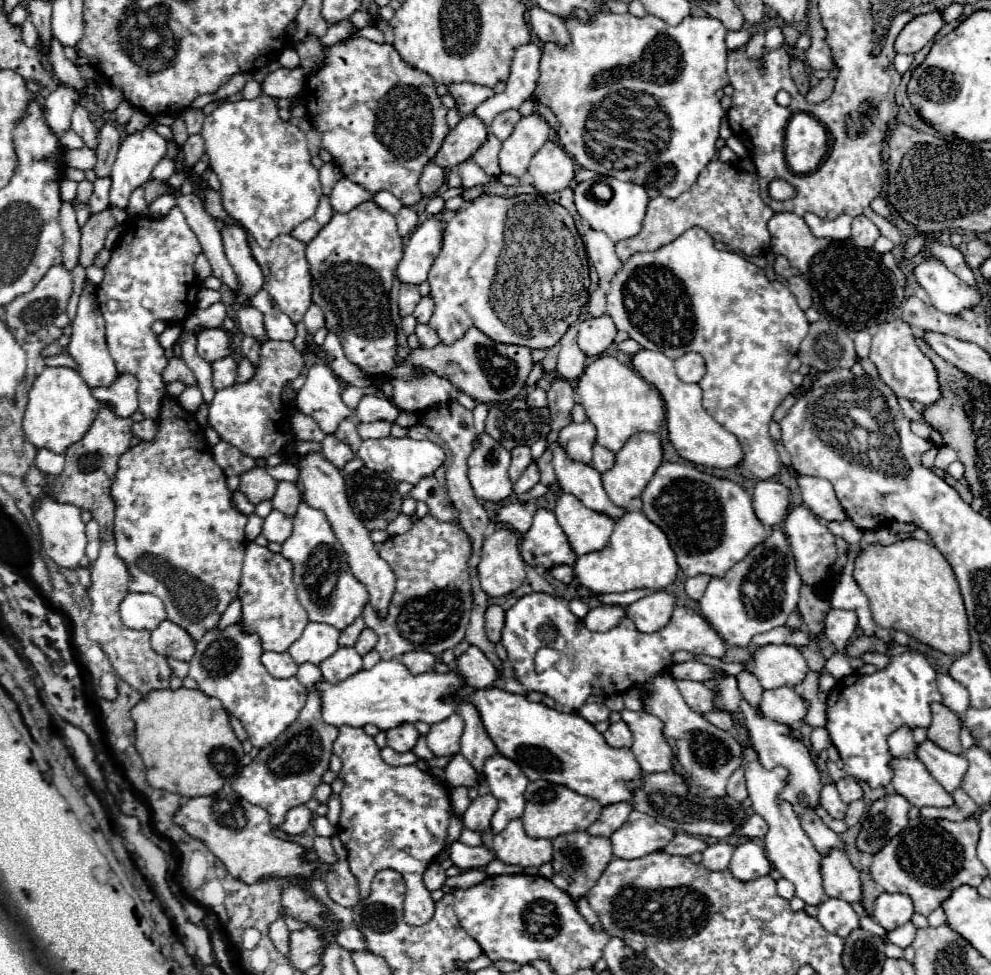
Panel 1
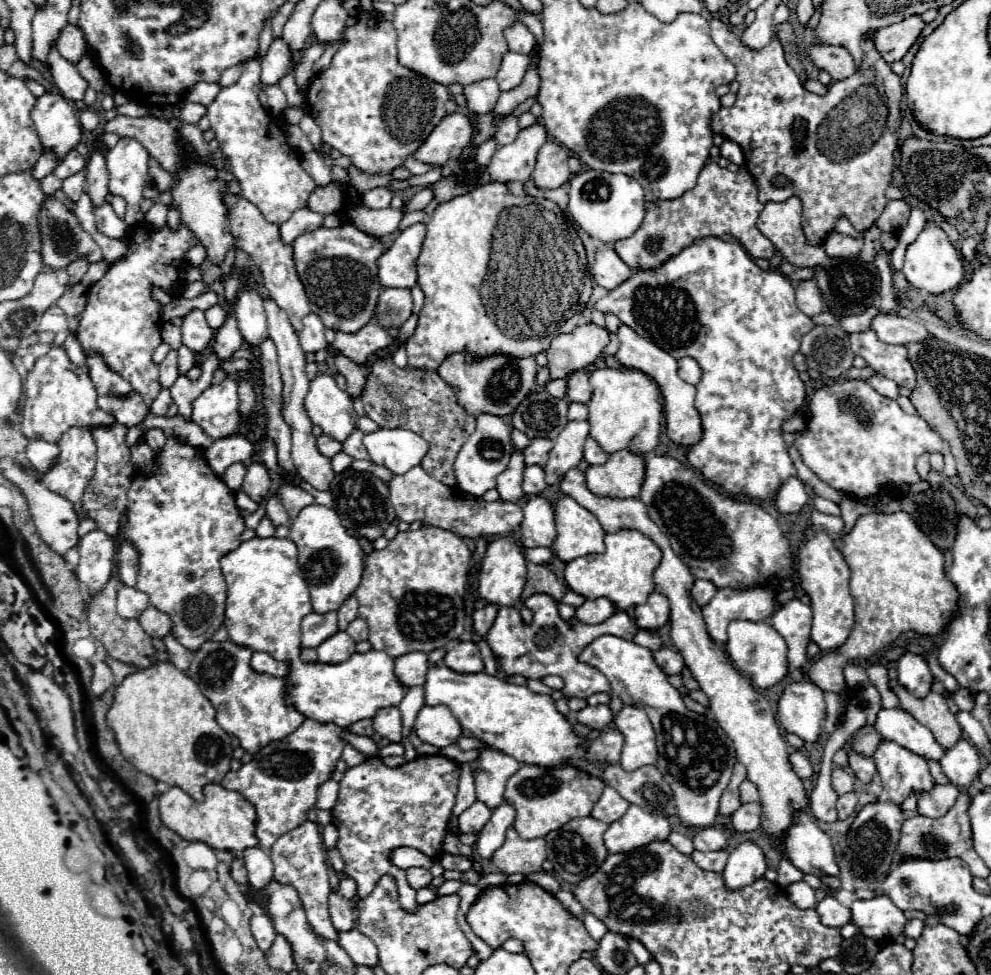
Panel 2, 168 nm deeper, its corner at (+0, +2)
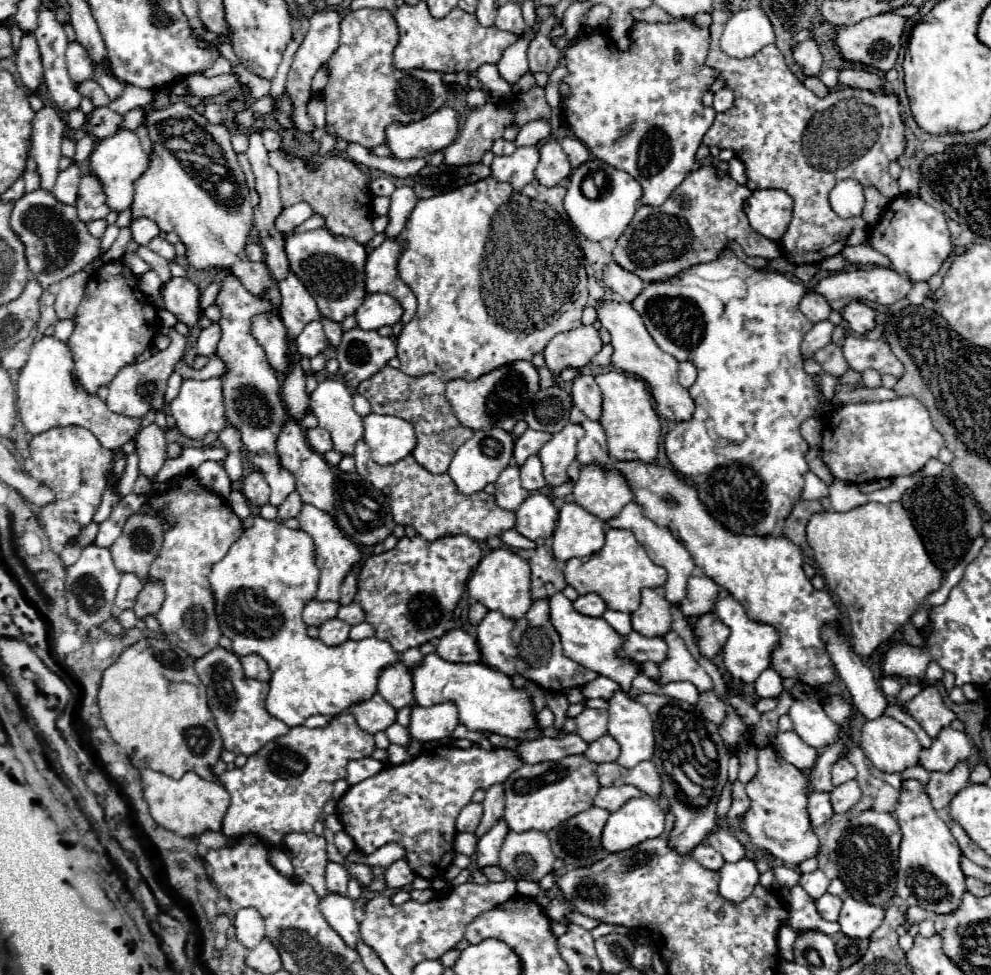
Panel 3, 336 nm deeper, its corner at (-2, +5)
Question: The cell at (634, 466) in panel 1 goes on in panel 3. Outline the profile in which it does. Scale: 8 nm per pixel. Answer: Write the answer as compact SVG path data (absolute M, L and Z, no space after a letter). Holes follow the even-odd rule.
M584 466L572 494L576 504L604 522L618 516L634 500L626 480L618 472L604 472L602 466Z

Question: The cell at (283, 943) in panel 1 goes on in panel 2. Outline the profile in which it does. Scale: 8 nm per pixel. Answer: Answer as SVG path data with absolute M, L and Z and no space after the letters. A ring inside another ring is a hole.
M254 915L250 919L250 927L258 947L262 951L268 951L268 947L272 947L272 939L276 939L276 931L272 931L272 919L268 919L268 915L262 915L262 917Z

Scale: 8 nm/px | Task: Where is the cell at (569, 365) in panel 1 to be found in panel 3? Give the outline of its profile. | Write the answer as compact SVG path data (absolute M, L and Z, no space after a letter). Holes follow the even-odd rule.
M580 374L572 382L572 402L584 412L588 420L600 420L602 416L602 392L590 374Z

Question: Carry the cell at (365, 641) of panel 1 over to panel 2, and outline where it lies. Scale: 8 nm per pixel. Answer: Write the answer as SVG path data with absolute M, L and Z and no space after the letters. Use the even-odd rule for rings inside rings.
M354 619L350 625L348 625L348 629L346 629L346 633L354 639L354 643L360 643L360 641L368 641L368 625L364 623L364 619Z

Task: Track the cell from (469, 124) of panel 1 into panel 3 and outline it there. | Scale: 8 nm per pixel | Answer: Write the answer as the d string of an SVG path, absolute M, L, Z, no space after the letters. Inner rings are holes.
M440 108L438 112L410 124L390 124L386 128L386 144L394 158L408 160L434 154L450 146L458 136L456 110Z

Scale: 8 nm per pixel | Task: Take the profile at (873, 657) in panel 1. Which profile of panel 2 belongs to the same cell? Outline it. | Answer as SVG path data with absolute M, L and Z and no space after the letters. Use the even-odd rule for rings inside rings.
M888 663L888 685L898 695L900 705L924 727L928 727L936 741L948 749L962 739L962 727L956 721L956 715L950 713L946 699L940 693L930 693L926 699L912 697L900 683L896 673L896 663Z

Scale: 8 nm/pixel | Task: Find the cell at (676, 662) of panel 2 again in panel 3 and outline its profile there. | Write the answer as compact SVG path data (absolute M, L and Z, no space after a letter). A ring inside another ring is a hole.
M630 632L626 638L624 638L624 644L620 646L618 650L618 658L622 660L630 660L630 662L646 662L646 660L652 660L652 662L662 662L664 656L666 656L666 642L656 636L656 638L644 638L640 636L638 632Z

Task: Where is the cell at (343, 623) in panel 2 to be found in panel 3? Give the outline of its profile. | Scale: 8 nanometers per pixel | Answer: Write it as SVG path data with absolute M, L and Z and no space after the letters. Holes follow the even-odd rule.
M350 572L346 578L344 578L344 582L342 582L342 588L340 588L340 604L350 604L352 600L354 600L354 596L356 596L356 576L354 576L354 572Z

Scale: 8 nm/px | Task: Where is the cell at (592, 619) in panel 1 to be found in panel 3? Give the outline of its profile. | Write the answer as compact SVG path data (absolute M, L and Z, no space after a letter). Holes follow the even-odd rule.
M584 594L584 596L578 596L574 602L572 602L574 610L580 612L580 614L586 614L586 616L602 616L606 612L606 604L604 600L598 596L598 594Z

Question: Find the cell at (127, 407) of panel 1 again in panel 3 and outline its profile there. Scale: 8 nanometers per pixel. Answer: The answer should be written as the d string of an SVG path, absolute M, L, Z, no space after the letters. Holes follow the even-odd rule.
M156 424L146 426L138 434L138 438L136 438L136 452L140 456L138 470L148 480L154 480L156 474L160 472L160 468L164 466L164 462L168 460L166 444L168 444L168 440L164 436L164 430L158 428Z

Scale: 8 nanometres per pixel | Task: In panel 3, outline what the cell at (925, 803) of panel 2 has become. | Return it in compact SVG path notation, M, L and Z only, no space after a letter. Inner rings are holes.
M958 762L950 772L932 772L930 780L926 784L926 792L930 796L930 802L936 810L942 810L950 804L950 800L962 790L966 788L970 770L966 766L966 762Z

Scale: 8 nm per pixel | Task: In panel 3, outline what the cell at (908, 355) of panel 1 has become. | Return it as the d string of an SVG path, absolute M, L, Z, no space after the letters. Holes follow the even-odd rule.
M848 336L844 340L844 358L854 372L874 368L880 374L892 374L896 378L904 372L900 360L892 354L892 350L882 338L868 340L864 336Z

